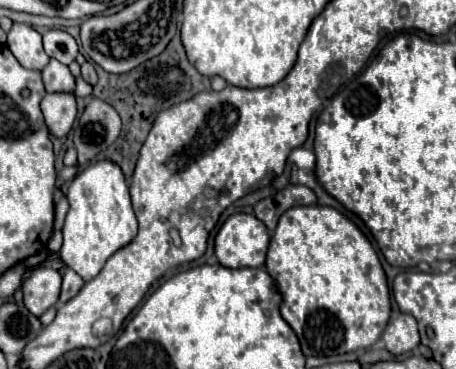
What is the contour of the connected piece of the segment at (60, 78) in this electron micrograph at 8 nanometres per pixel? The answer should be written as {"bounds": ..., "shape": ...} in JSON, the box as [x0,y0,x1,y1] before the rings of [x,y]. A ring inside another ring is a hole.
{"bounds":[42,59,74,93],"shape":[[[50,59],[50,63],[42,69],[44,87],[48,93],[58,91],[74,91],[74,77],[66,65],[60,65],[60,61]]]}

